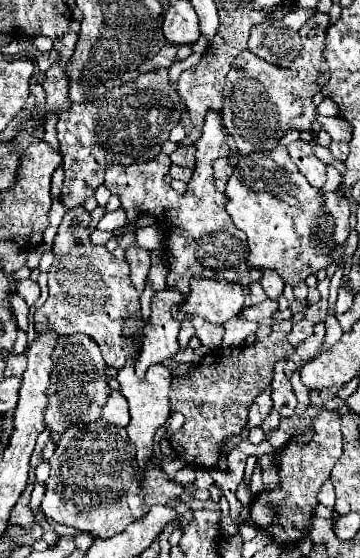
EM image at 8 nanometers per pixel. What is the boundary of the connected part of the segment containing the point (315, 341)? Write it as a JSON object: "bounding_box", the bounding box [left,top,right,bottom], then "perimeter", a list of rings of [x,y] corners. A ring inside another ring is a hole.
{"bounding_box":[285,323,325,377],"perimeter":[[[317,323],[313,329],[315,329],[315,333],[311,337],[307,337],[303,343],[299,343],[295,357],[291,357],[291,361],[287,361],[287,367],[285,367],[287,377],[291,377],[293,371],[297,371],[301,363],[315,359],[321,353],[321,347],[325,343],[325,325]]]}

